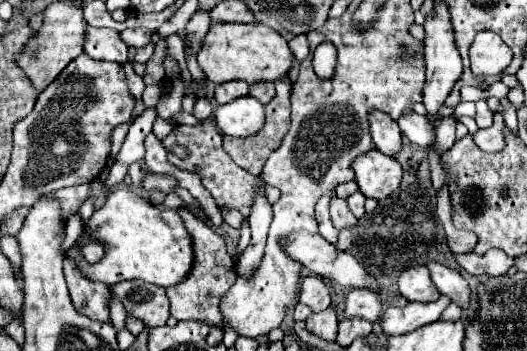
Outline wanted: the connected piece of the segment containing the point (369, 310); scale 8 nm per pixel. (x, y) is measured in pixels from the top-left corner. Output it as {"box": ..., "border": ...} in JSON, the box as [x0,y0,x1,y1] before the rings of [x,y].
{"box":[345,289,383,323],"border":[[[351,289],[345,301],[345,317],[361,317],[377,323],[383,313],[381,293],[371,293],[371,289]]]}

